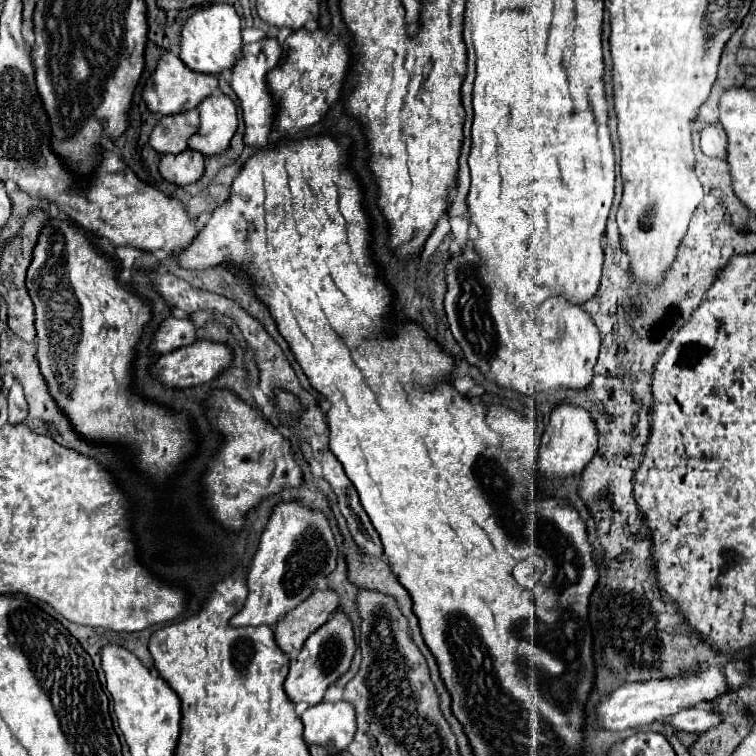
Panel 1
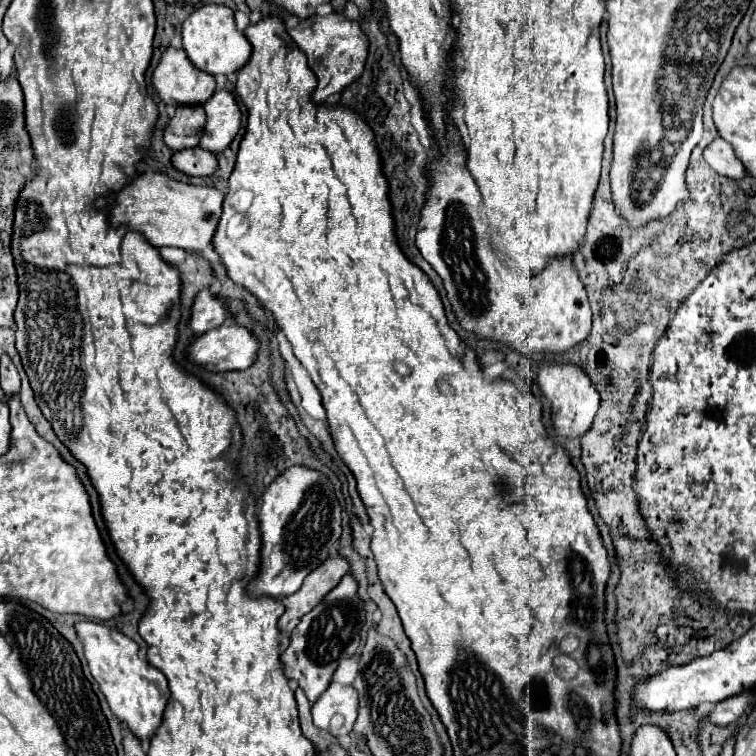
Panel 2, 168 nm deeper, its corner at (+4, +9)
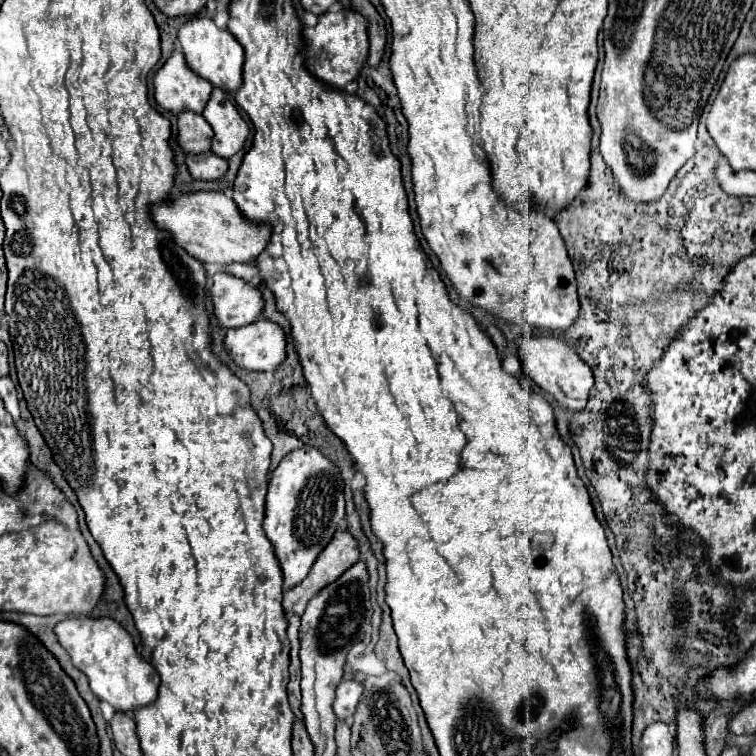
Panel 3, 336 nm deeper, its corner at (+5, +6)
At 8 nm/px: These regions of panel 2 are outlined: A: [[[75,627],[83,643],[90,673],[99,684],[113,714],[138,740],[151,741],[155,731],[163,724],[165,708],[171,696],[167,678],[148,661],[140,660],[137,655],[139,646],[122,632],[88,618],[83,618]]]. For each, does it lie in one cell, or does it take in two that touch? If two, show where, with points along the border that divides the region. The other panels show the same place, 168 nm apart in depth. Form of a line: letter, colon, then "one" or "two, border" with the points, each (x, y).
A: one

